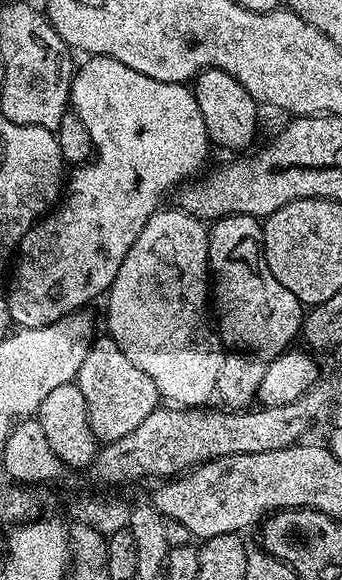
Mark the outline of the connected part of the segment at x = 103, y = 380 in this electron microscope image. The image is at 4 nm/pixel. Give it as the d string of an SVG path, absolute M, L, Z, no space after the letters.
M110 335L102 336L92 341L91 350L85 356L76 379L81 394L85 394L85 406L89 410L89 426L93 430L96 441L111 444L117 438L125 438L129 430L141 426L141 422L145 422L145 418L149 418L149 414L153 414L153 410L160 407L161 397L157 386L153 386L153 380L149 378L149 374L145 374L145 370L137 370L137 366L133 366L133 362L125 358L121 346L117 346L117 342Z

